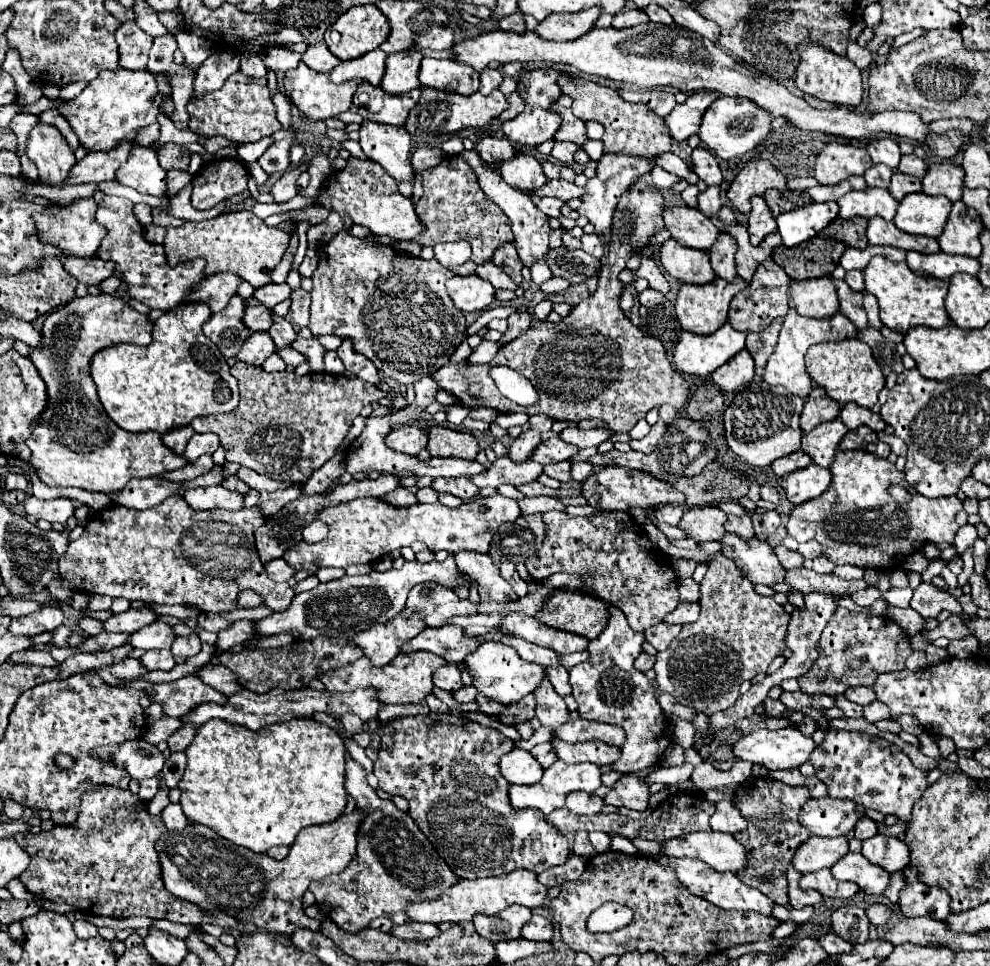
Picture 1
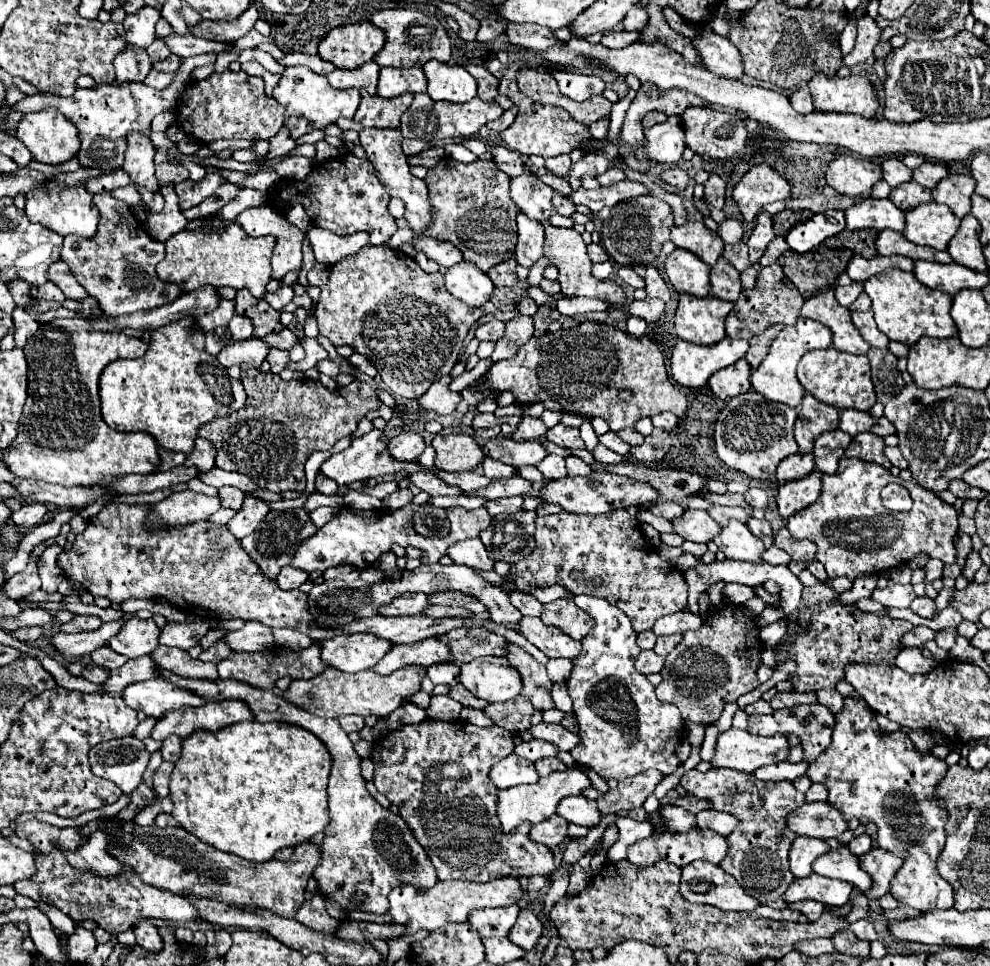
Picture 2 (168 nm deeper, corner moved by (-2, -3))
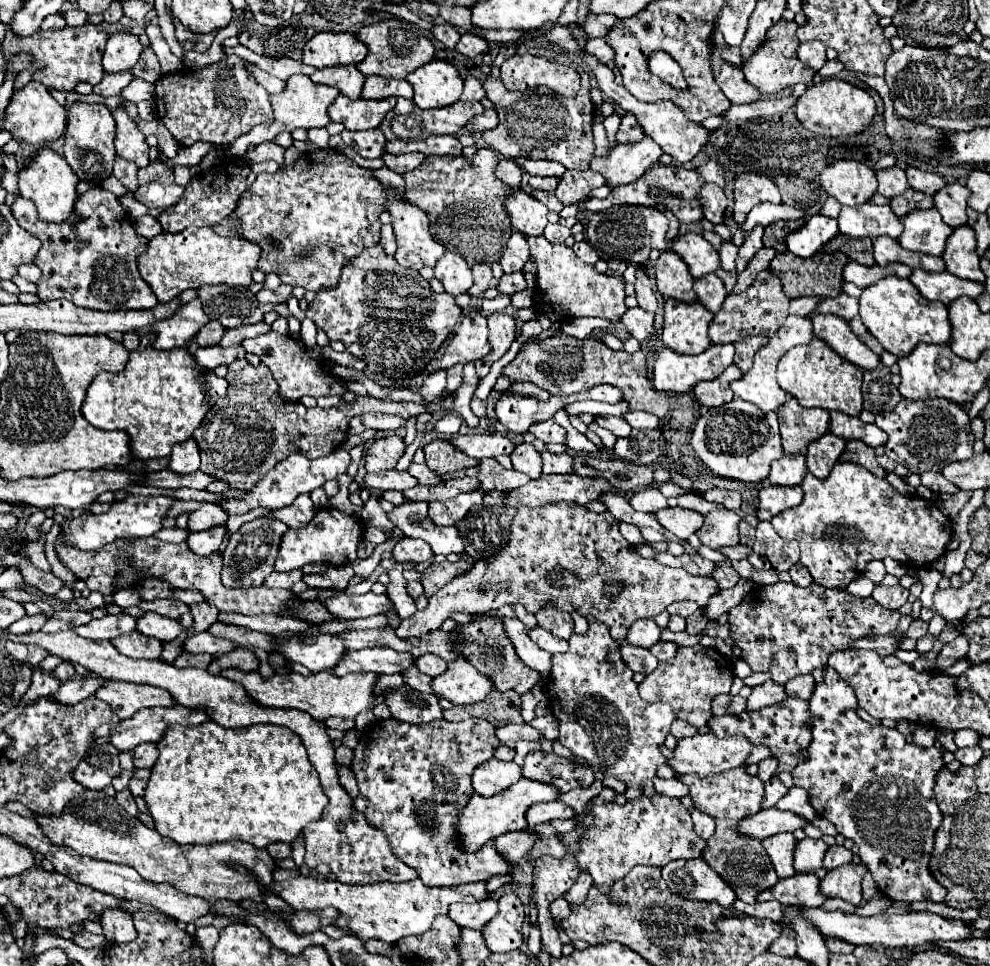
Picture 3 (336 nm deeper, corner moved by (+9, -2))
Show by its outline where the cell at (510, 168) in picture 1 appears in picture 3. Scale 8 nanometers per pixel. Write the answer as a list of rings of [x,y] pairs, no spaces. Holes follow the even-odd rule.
[[[514,188],[504,196],[504,206],[516,230],[526,236],[540,236],[544,232],[548,224],[548,208],[532,194],[526,194],[522,188]]]

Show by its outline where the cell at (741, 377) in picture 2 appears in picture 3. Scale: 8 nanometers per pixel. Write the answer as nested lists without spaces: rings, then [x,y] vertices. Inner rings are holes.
[[[732,364],[732,366],[728,366],[726,372],[722,372],[718,378],[696,384],[694,394],[696,394],[696,398],[698,398],[698,402],[700,402],[702,406],[710,406],[710,408],[720,406],[720,404],[730,402],[730,400],[734,398],[734,392],[730,390],[730,382],[736,380],[736,378],[740,378],[740,376],[742,376],[740,368],[736,368],[736,366]]]

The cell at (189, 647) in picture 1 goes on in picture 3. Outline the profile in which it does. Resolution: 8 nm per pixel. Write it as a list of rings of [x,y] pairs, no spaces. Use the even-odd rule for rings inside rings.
[[[146,612],[142,618],[138,618],[136,630],[144,636],[152,636],[158,638],[160,642],[170,642],[176,636],[180,636],[180,632],[184,630],[184,626],[178,620],[160,616],[156,612]]]

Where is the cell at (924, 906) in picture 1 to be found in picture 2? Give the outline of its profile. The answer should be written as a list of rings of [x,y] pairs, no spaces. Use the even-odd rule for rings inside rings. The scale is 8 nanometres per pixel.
[[[845,697],[843,713],[835,715],[835,729],[831,745],[809,765],[807,777],[813,783],[821,783],[829,791],[829,803],[831,807],[839,809],[843,813],[843,819],[849,821],[849,817],[867,817],[871,823],[877,825],[877,843],[881,849],[889,853],[897,853],[903,859],[903,865],[899,873],[895,873],[891,881],[889,893],[903,905],[915,907],[919,911],[931,911],[931,909],[951,909],[953,907],[953,887],[937,873],[935,861],[945,845],[945,821],[947,821],[947,809],[943,805],[943,797],[937,795],[937,785],[947,773],[947,765],[943,759],[933,755],[923,755],[915,749],[913,741],[907,733],[895,731],[895,733],[883,733],[875,721],[875,711],[869,709],[869,705],[861,697]]]

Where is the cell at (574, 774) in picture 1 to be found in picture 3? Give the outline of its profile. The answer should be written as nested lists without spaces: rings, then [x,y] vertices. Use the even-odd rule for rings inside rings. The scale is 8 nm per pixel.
[[[528,778],[518,780],[510,788],[502,790],[496,796],[490,796],[490,798],[474,794],[472,800],[466,804],[466,808],[460,812],[460,820],[458,820],[458,832],[462,836],[462,848],[470,850],[470,852],[476,852],[490,838],[496,838],[496,836],[512,832],[512,830],[528,828],[528,822],[526,822],[528,808],[538,804],[538,802],[558,800],[558,796],[560,796],[560,790],[556,786],[546,784],[546,782],[538,782],[538,780],[528,780]]]

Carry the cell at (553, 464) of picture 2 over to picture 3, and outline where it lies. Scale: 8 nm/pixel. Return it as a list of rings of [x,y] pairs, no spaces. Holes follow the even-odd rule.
[[[518,444],[514,448],[514,452],[510,454],[514,470],[528,474],[530,478],[540,478],[542,474],[542,456],[538,454],[538,450],[532,444]]]

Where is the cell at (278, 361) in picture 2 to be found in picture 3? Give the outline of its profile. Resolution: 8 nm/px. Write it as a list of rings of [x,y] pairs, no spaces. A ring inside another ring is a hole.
[[[268,332],[264,336],[258,336],[258,338],[252,338],[252,340],[244,340],[242,344],[246,348],[246,352],[252,352],[256,354],[272,372],[272,376],[276,378],[278,386],[280,386],[280,392],[286,400],[290,402],[298,402],[302,396],[324,396],[324,394],[344,394],[346,392],[346,382],[344,380],[338,380],[330,374],[328,366],[316,360],[310,360],[308,354],[306,354],[306,348],[302,348],[298,342],[292,340],[292,336],[282,336],[278,332]]]

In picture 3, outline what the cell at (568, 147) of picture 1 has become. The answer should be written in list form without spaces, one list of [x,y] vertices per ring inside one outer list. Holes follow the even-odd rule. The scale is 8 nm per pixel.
[[[526,159],[524,162],[524,170],[530,174],[530,176],[556,176],[560,178],[566,168],[554,160],[532,160]]]

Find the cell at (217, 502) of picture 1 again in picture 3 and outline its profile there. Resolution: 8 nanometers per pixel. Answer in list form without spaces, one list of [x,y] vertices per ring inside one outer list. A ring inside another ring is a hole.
[[[128,496],[122,502],[116,502],[112,510],[106,514],[82,514],[80,518],[66,520],[62,524],[64,540],[76,548],[82,550],[96,550],[104,544],[110,544],[116,538],[142,538],[142,536],[154,536],[158,530],[164,528],[164,518],[168,516],[170,506],[178,498],[172,496]]]

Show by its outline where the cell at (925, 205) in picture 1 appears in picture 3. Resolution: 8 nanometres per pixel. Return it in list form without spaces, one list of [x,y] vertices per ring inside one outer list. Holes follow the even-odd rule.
[[[912,210],[904,218],[904,232],[898,242],[912,252],[922,252],[930,256],[942,256],[944,242],[952,234],[952,228],[942,220],[942,216],[930,210]]]

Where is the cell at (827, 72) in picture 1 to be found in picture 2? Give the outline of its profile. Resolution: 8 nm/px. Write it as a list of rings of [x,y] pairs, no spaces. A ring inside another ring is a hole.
[[[817,73],[809,81],[815,111],[835,111],[835,113],[855,113],[873,119],[879,109],[879,97],[867,77],[825,77]]]

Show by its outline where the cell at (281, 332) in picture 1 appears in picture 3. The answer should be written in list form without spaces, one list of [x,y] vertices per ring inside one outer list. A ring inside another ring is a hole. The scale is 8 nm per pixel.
[[[216,284],[202,286],[198,292],[208,318],[220,320],[224,328],[238,328],[264,320],[260,304],[248,288]]]

